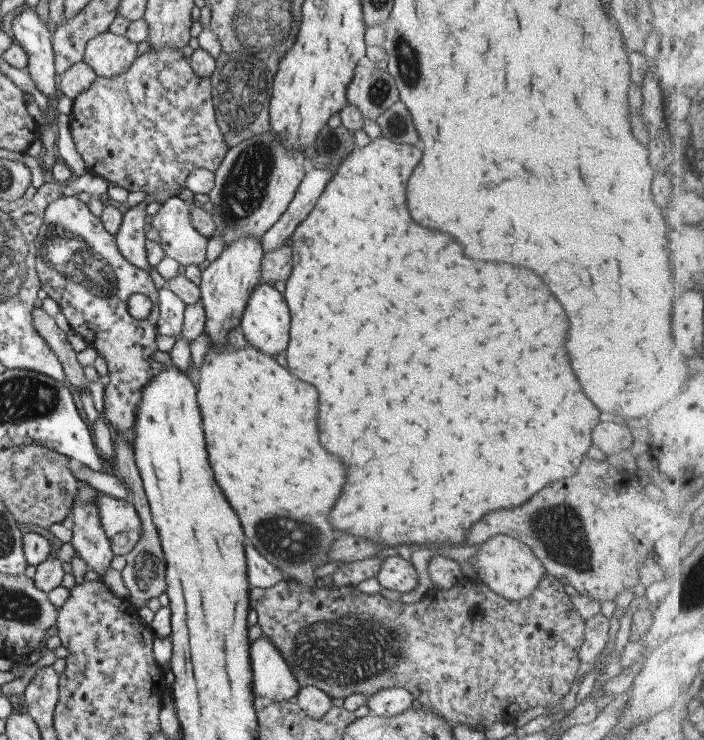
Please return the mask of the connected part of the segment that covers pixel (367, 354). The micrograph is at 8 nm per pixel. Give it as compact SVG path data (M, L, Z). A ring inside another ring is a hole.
M381 136L369 141L367 146L353 150L339 170L331 174L331 180L311 214L294 230L294 258L297 252L305 254L299 256L301 260L290 272L291 280L285 281L285 292L282 294L290 312L289 346L285 350L287 370L317 388L317 428L321 446L339 460L345 460L347 468L345 488L329 512L329 522L337 530L353 532L356 537L369 539L373 544L377 541L384 548L463 545L465 533L487 512L521 506L545 484L573 476L591 446L591 428L599 422L599 412L583 396L565 354L563 342L567 334L567 316L539 276L533 276L531 270L519 266L513 268L509 264L473 262L463 256L461 246L449 234L429 230L411 220L405 208L405 184L419 158L421 152L415 146L395 144ZM301 238L311 242L305 250L301 250Z

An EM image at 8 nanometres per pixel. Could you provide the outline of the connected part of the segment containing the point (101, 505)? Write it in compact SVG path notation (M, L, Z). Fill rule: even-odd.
M97 492L98 517L108 538L112 554L126 555L140 539L141 523L129 500Z

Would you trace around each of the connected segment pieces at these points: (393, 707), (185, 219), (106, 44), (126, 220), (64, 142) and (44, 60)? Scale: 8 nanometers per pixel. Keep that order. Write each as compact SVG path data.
M391 687L378 690L366 697L366 706L371 713L390 717L411 707L413 699L404 688Z
M177 196L169 197L159 212L152 216L151 228L159 232L165 257L176 260L181 266L200 266L205 259L207 239L190 223L190 206Z
M108 31L91 37L84 46L84 61L97 77L111 79L124 73L136 59L136 44Z
M143 202L130 209L123 209L122 221L114 237L121 256L134 267L149 272L153 267L150 268L145 250L146 205Z
M57 114L57 118L53 122L55 130L57 158L61 160L70 168L73 176L81 176L86 170L84 160L77 154L74 148L74 142L70 135L70 118L65 114Z
M30 8L18 14L11 22L12 39L27 53L27 73L35 88L47 100L59 95L51 31L51 26L46 26Z

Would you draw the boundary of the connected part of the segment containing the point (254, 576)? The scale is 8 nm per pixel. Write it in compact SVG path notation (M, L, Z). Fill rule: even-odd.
M244 545L244 557L246 562L246 577L248 586L269 588L281 580L285 580L280 570L269 564L256 550L254 546Z

